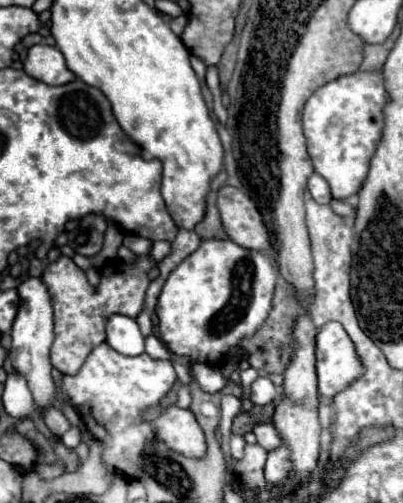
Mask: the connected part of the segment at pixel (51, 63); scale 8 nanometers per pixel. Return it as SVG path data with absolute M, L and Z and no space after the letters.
M33 45L27 53L23 69L27 75L47 85L65 85L75 79L75 73L71 73L65 65L63 53L49 45Z

